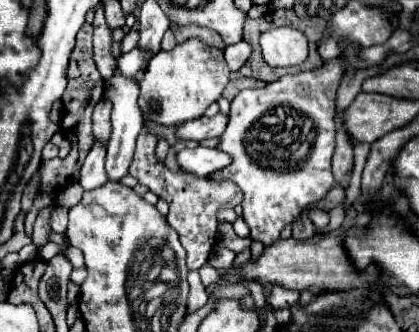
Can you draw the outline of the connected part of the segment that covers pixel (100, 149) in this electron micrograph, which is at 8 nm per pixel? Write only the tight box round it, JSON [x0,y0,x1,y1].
[79,143,107,191]

